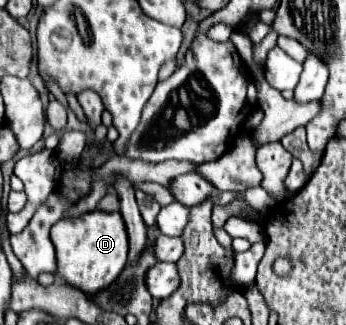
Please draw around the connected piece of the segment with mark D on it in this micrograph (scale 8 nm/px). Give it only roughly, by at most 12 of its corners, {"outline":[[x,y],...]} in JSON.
{"outline":[[119,212],[51,228],[57,276],[99,292],[127,262]]}

